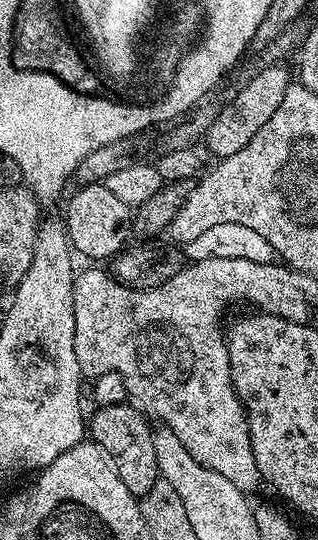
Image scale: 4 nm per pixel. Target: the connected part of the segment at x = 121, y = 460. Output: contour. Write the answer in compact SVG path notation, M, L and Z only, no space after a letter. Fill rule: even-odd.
M130 402L106 404L93 410L94 417L91 420L89 417L88 420L89 439L99 444L104 454L108 454L112 462L116 462L116 474L120 474L120 482L128 486L130 493L136 498L146 496L148 490L152 490L152 486L160 478L154 449L155 429L150 428L151 421L147 413Z

